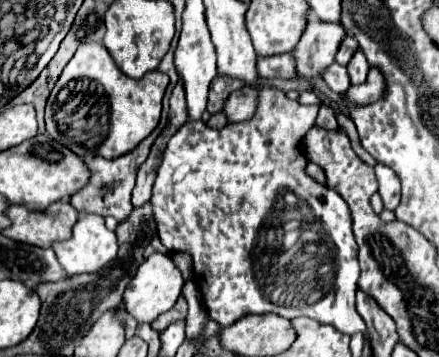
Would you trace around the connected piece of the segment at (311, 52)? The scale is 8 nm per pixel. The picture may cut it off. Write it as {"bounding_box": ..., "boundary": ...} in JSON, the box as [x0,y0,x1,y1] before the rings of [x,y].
{"bounding_box":[294,17,344,77],"boundary":[[[310,17],[304,35],[294,47],[296,75],[300,77],[320,77],[320,73],[334,61],[338,43],[344,37],[344,27],[336,23],[322,23]]]}

